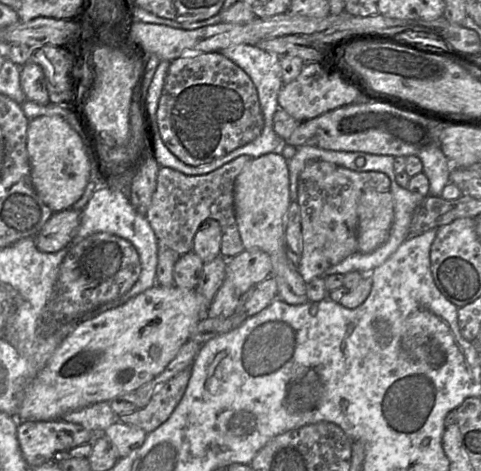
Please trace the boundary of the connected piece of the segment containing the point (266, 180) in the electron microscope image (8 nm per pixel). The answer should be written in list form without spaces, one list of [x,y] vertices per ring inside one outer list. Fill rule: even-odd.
[[[271,152],[252,158],[237,176],[234,184],[236,223],[244,249],[259,249],[271,259],[271,276],[278,288],[278,298],[291,305],[308,302],[306,283],[297,267],[287,258],[284,247],[286,216],[290,203],[288,160]]]

